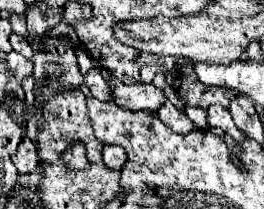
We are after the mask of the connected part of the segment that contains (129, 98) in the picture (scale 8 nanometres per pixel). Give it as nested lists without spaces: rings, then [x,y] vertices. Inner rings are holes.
[[[113,76],[107,80],[109,92],[111,92],[111,102],[117,104],[119,108],[125,110],[157,110],[163,102],[165,96],[161,90],[157,90],[153,84],[133,84],[127,86]]]

